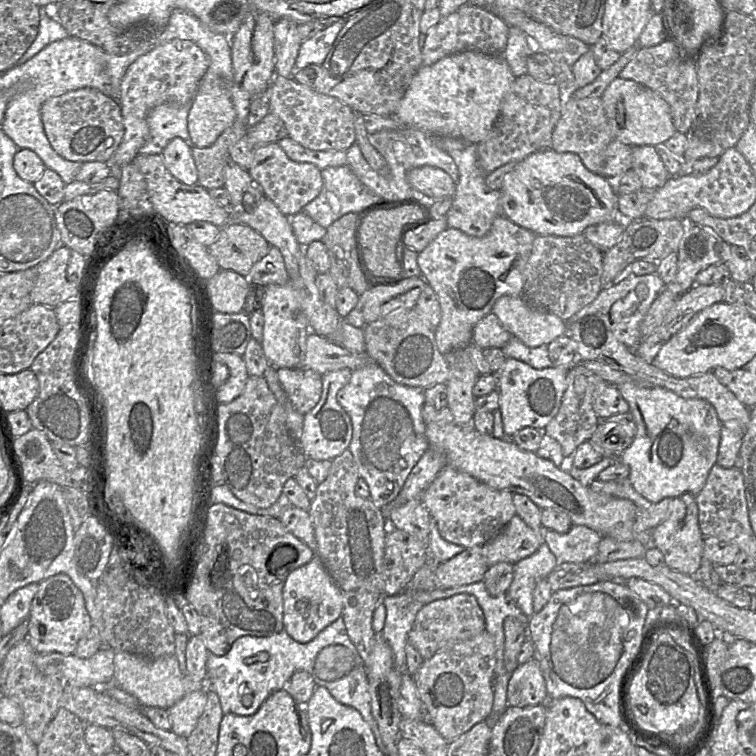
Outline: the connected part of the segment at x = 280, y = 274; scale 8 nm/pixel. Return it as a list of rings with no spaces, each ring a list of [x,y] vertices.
[[[274,246],[270,247],[269,253],[255,263],[249,274],[244,277],[248,283],[259,283],[263,286],[285,285],[290,282],[283,256]]]

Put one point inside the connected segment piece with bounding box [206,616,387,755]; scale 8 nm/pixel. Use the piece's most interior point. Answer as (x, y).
(257, 665)

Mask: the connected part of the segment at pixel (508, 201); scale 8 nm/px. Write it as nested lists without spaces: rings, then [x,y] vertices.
[[[547,148],[530,154],[505,176],[499,191],[502,214],[536,235],[570,237],[583,234],[591,225],[617,219],[618,195],[605,177],[591,172],[581,158],[572,152],[558,153]]]

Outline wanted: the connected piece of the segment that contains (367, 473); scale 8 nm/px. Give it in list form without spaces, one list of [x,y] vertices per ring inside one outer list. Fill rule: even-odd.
[[[370,361],[352,371],[349,382],[338,391],[337,400],[352,422],[348,450],[353,455],[359,477],[367,483],[372,502],[380,509],[384,508],[399,495],[412,468],[430,446],[425,436],[426,424],[421,416],[425,403],[424,388],[397,383],[376,362]]]

